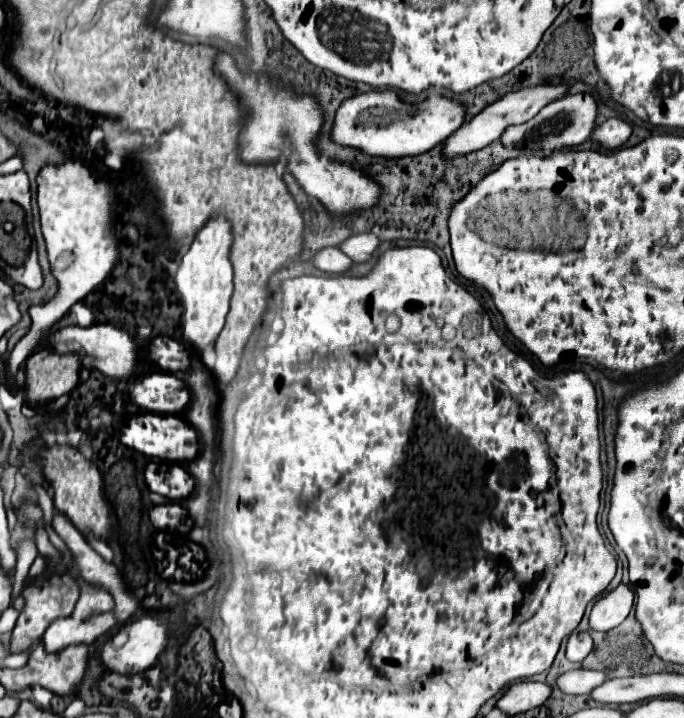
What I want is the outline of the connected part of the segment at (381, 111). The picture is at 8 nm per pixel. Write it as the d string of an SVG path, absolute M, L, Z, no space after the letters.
M390 90L362 92L344 100L334 116L330 140L340 146L350 146L368 156L402 158L422 154L446 140L454 128L464 122L466 108L444 96L432 96L420 104L404 104Z

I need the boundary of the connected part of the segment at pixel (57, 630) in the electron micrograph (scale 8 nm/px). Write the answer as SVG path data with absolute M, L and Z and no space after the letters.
M113 612L93 615L85 621L78 621L72 616L56 618L44 632L46 652L60 652L70 644L92 644L96 638L107 633L117 624Z

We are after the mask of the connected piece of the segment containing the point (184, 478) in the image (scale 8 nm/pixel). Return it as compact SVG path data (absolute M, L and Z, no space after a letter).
M150 462L144 470L148 488L172 502L182 502L194 490L194 478L178 464Z

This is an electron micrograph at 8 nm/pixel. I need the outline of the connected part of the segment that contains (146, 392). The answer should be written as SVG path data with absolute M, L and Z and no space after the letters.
M154 372L132 380L128 396L138 408L156 414L180 414L190 402L186 384L168 372Z

